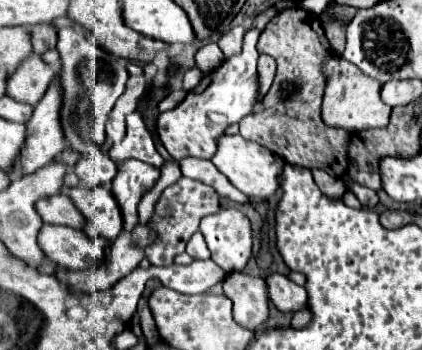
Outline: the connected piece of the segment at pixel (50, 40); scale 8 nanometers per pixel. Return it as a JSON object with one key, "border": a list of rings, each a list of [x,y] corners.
{"border":[[[41,24],[41,26],[31,26],[27,28],[31,32],[31,40],[33,40],[33,50],[35,54],[45,54],[47,50],[53,50],[57,44],[57,36],[55,36],[55,28],[53,24]]]}

